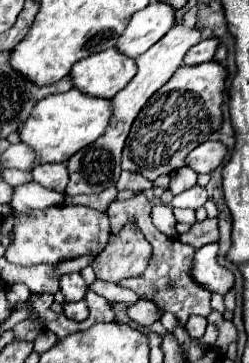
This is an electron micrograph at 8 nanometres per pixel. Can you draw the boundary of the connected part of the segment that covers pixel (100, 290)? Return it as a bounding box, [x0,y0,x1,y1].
[89,280,139,306]

